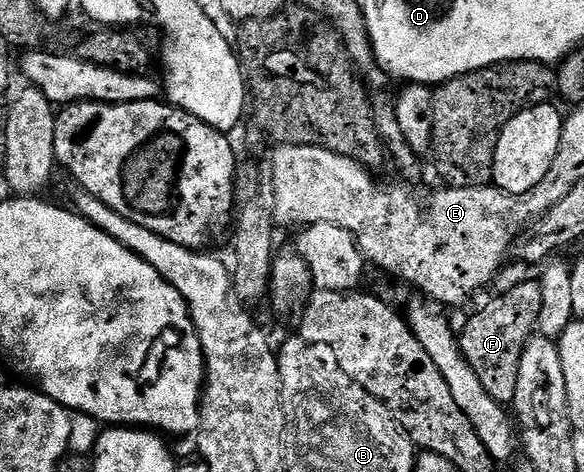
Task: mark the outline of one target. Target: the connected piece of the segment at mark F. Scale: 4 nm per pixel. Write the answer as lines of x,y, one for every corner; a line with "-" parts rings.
540,280
521,281
514,289
506,291
502,297
497,297
494,301
489,301
469,322
465,325
465,334
460,334
461,351
466,359
471,363
471,367
481,377
483,387
496,401
502,403
512,403
517,397
519,387
519,375
521,360
525,351
525,345
535,336
541,320
541,308
543,307
543,291
541,290

